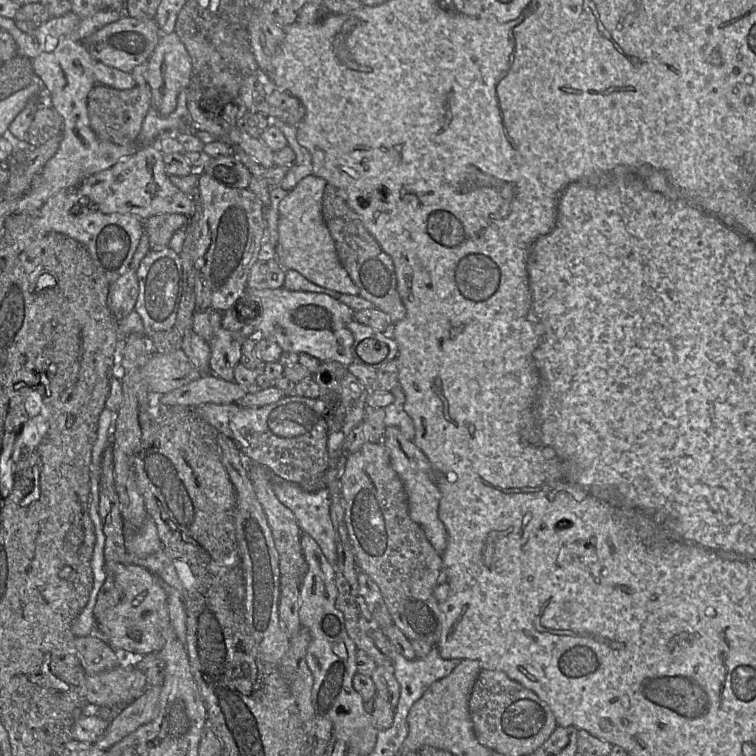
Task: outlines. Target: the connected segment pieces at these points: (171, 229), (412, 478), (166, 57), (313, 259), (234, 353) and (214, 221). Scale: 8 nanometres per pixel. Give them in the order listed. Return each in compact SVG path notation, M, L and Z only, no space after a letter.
M160 214L144 221L144 231L149 237L150 250L159 251L169 246L173 234L185 229L189 217L182 214Z
M387 427L381 443L387 449L391 465L404 485L408 500L409 517L422 528L430 544L441 556L447 545L447 531L438 517L441 493L437 486L437 473L433 470L426 455L415 445L413 440L406 439L399 428Z
M175 32L162 35L157 46L148 59L146 82L152 93L152 105L163 115L170 115L177 107L177 99L191 83L192 64L190 56Z
M308 175L280 201L275 257L285 270L295 270L320 287L340 294L359 295L358 287L340 263L335 242L323 219L322 201L326 185L325 179Z
M220 328L208 342L210 357L210 372L225 380L234 381L234 368L241 357L241 344L245 340L238 332Z
M197 172L202 217L200 235L193 250L195 311L212 309L224 313L245 295L251 267L266 254L264 207L248 188L229 188L208 174Z

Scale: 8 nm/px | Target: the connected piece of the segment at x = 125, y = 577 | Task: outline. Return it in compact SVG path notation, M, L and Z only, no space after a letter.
M110 564L119 588L119 603L96 619L97 635L120 654L146 655L160 651L170 627L167 592L159 579L146 568L135 564Z

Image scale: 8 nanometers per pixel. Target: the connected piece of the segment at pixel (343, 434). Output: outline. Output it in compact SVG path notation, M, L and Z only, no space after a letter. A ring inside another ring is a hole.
M321 362L312 379L318 384L318 399L324 405L324 419L327 424L327 453L331 461L342 456L342 445L350 431L364 421L366 416L366 398L369 388L364 386L346 366L338 362Z

